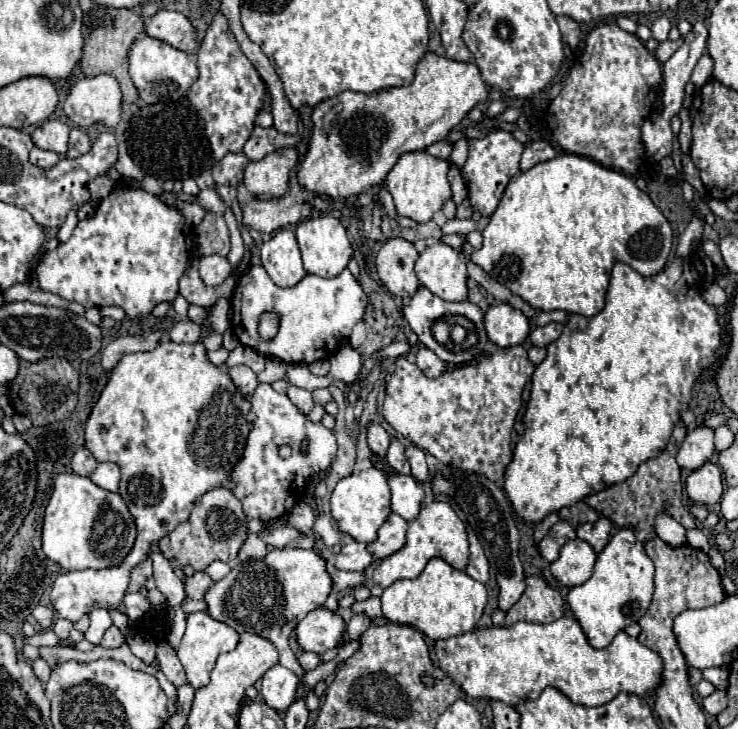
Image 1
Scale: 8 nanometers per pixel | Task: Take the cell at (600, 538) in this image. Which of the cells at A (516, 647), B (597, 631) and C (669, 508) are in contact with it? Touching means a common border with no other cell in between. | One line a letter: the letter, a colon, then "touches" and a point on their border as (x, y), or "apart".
A: apart
B: touches (606, 543)
C: touches (607, 517)

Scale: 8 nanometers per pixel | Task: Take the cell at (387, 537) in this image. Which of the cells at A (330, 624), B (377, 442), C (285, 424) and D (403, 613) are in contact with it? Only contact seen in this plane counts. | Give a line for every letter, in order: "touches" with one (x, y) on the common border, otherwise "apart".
A: apart
B: apart
C: apart
D: apart

